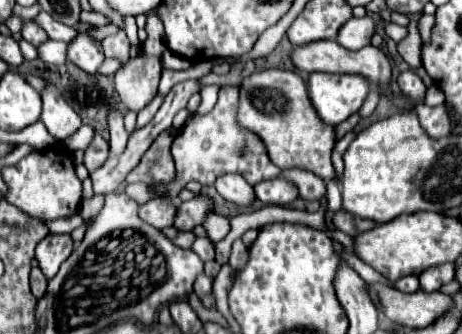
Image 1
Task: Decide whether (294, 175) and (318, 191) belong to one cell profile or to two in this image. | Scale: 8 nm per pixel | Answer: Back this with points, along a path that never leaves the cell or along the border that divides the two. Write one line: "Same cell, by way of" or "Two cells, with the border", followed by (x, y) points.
Same cell, by way of (317, 184)

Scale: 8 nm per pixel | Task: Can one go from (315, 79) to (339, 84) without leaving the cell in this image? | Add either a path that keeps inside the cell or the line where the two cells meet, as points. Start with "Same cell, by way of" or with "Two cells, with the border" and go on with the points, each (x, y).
Same cell, by way of (329, 87)

